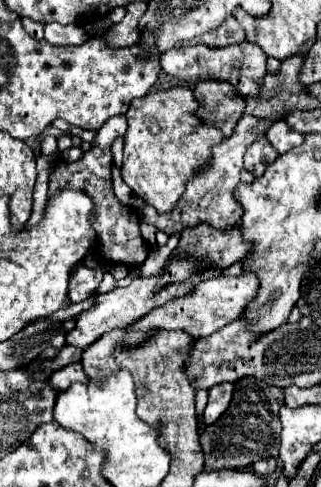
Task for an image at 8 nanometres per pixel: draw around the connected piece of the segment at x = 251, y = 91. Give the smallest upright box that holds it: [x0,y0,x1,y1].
[161,41,267,99]

